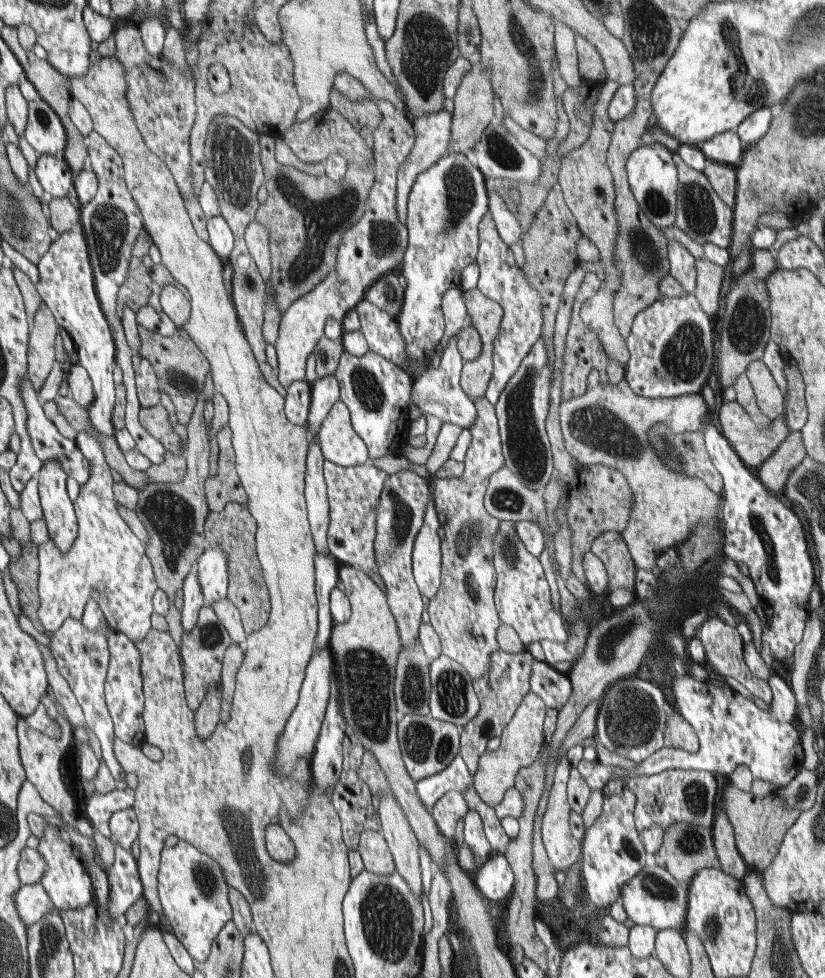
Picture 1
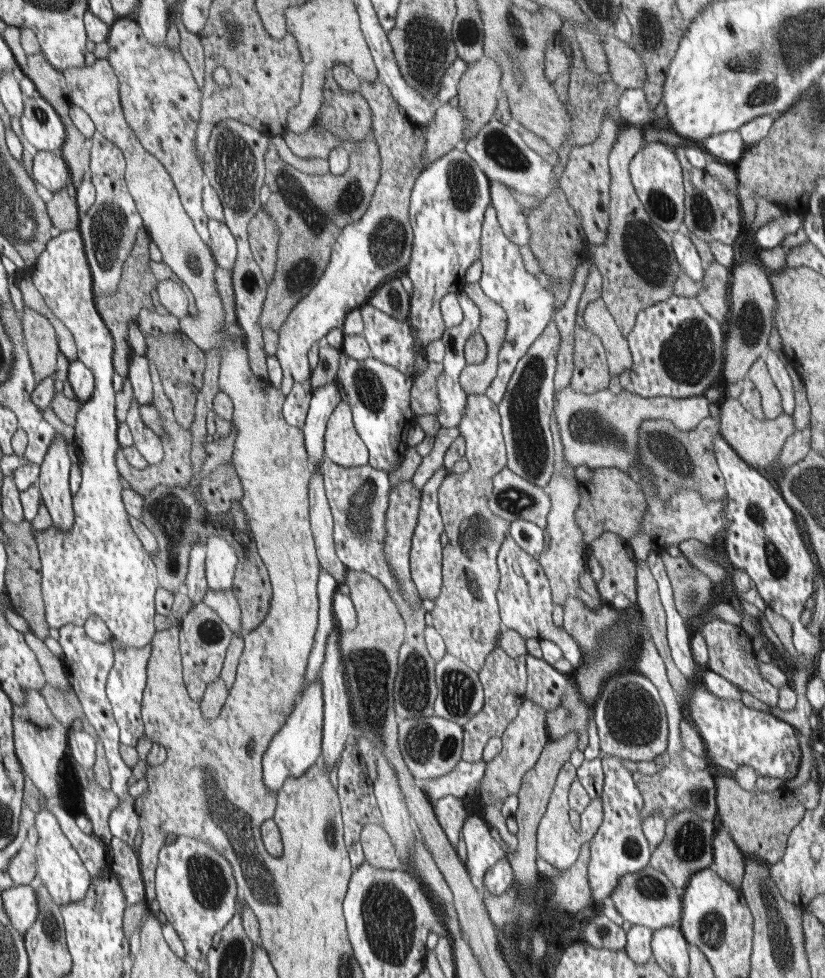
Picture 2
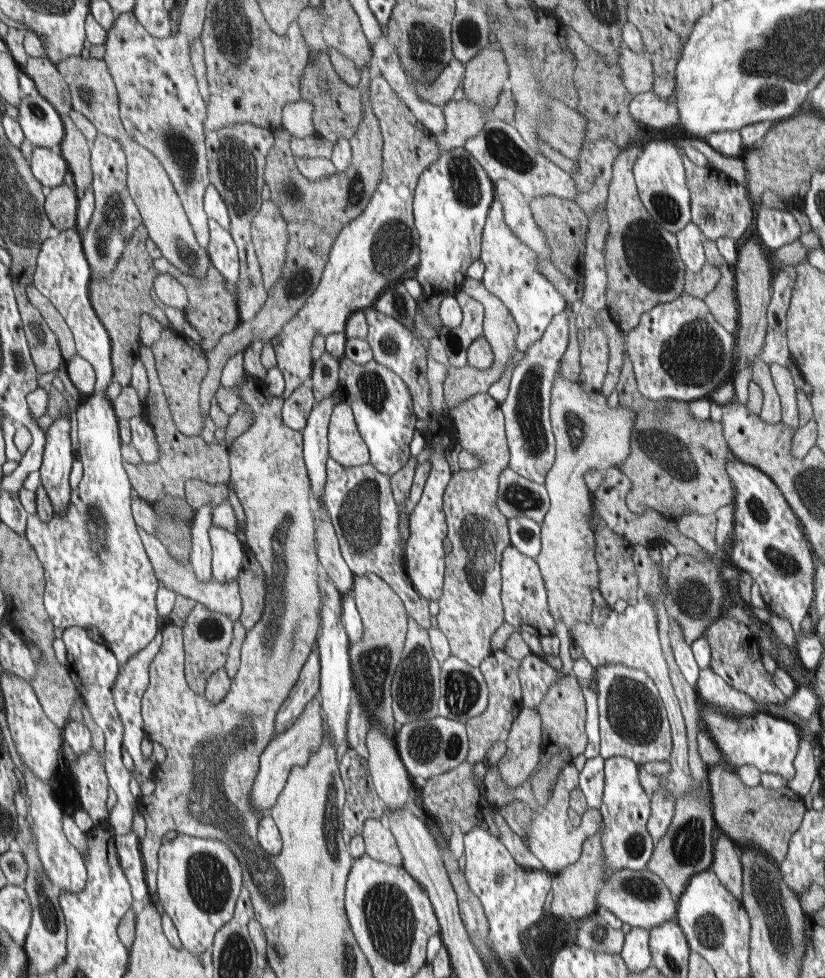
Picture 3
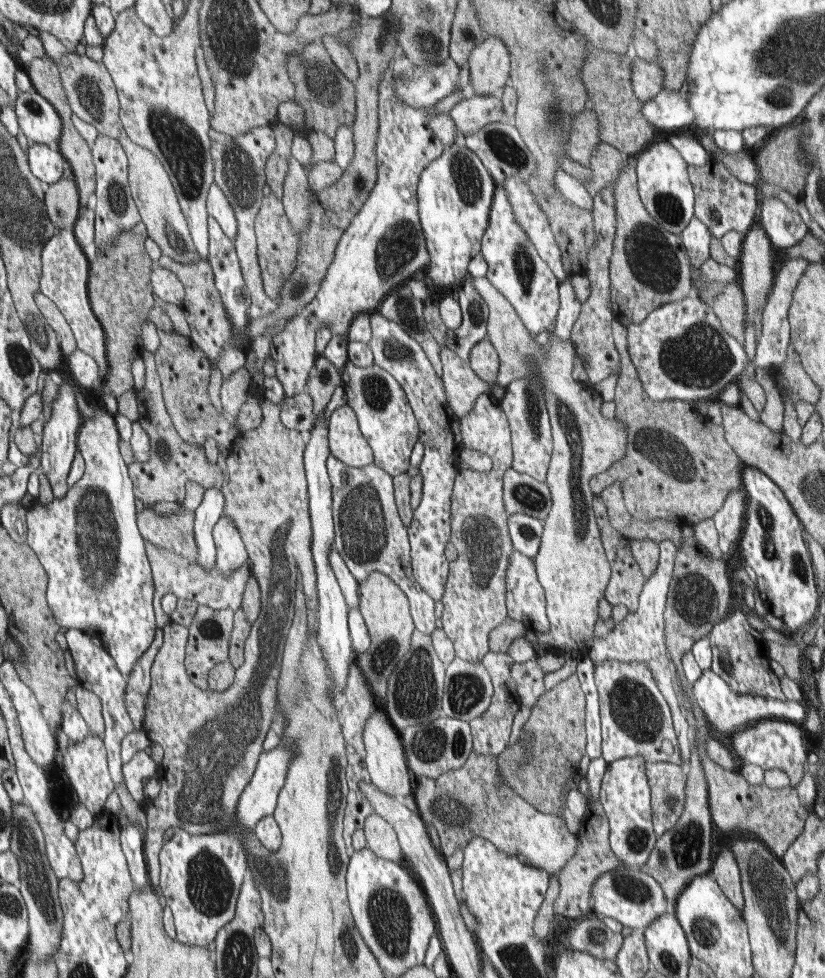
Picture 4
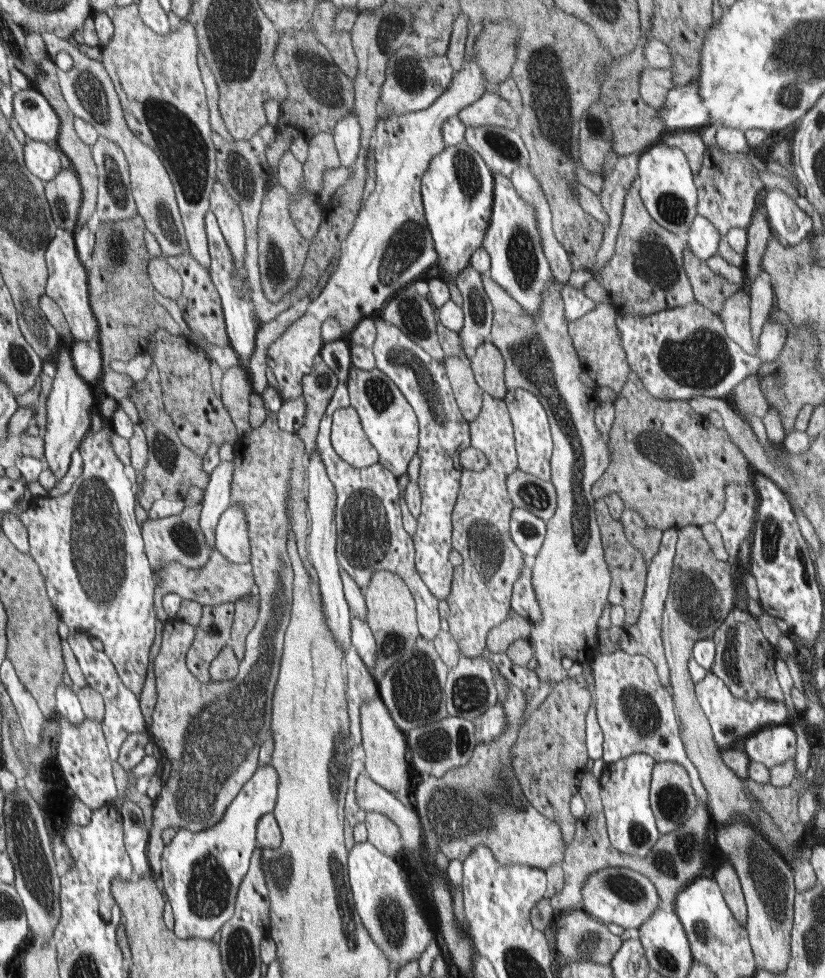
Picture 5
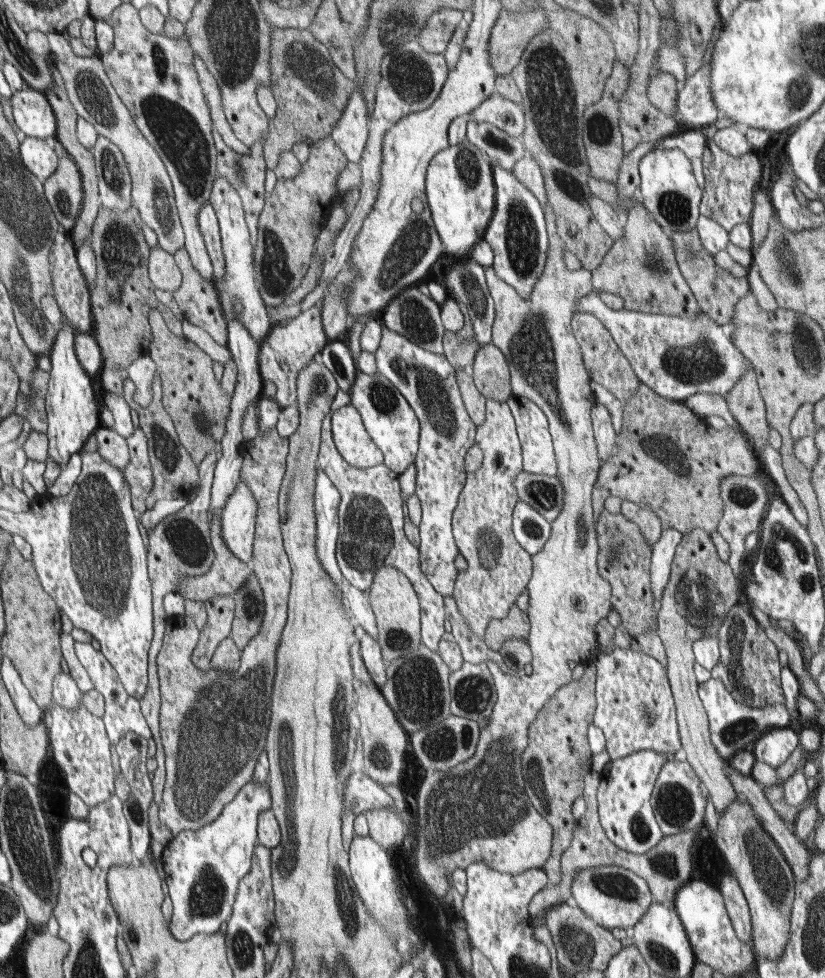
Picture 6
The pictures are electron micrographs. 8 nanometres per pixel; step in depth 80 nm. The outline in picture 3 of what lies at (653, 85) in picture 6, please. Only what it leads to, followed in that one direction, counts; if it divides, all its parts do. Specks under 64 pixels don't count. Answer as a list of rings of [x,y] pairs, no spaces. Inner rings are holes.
[[[623,45],[617,63],[622,69],[621,79],[633,95],[644,94],[653,90],[654,69],[646,54],[637,53]]]

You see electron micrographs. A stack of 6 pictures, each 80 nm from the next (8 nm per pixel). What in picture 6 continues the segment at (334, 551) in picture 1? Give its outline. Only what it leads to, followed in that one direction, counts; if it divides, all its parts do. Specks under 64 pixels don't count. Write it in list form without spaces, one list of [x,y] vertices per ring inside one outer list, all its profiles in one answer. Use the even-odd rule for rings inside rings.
[[[337,390],[330,413],[324,419],[321,430],[321,443],[318,453],[319,466],[340,491],[339,535],[336,558],[341,573],[352,586],[364,591],[373,583],[375,572],[382,567],[397,568],[413,584],[420,601],[421,644],[437,652],[442,638],[445,620],[444,597],[436,592],[427,576],[422,572],[419,549],[408,541],[405,535],[405,516],[402,509],[403,498],[399,485],[399,475],[384,464],[370,468],[358,468],[348,464],[338,452],[331,433],[331,416],[334,410],[351,404],[351,395]]]

